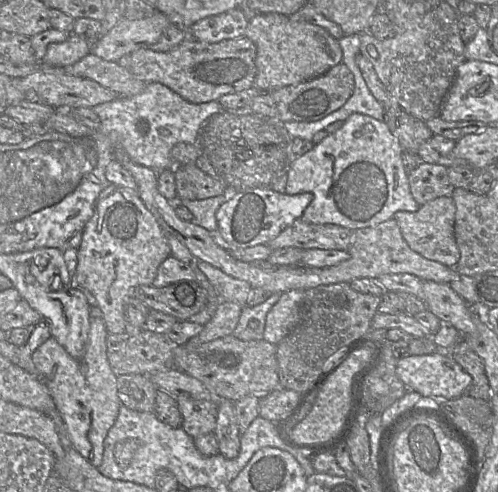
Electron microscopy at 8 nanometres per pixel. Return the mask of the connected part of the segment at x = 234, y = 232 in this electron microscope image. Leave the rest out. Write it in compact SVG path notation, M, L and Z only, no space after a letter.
M271 188L244 189L237 194L231 194L216 211L218 239L228 249L267 244L302 216L313 198L312 193L288 195L275 192Z

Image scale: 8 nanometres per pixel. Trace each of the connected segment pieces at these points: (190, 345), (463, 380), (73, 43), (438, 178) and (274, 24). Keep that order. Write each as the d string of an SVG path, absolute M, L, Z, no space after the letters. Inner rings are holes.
M220 300L219 306L212 319L203 326L203 330L186 344L186 350L194 350L199 345L231 335L236 328L242 306L234 302Z
M437 350L428 355L416 355L401 358L396 366L396 376L408 391L419 393L422 397L455 399L465 394L471 383L471 376L465 372L449 355L449 350Z
M73 33L64 42L51 43L39 62L45 66L66 67L78 62L90 52L90 44Z
M425 162L408 174L408 182L411 194L420 206L441 196L451 196L455 188L449 180L448 168Z
M258 13L250 17L245 36L257 49L254 86L260 92L271 92L308 81L342 63L343 52L338 40L324 28L308 22L292 21L289 16L280 13Z

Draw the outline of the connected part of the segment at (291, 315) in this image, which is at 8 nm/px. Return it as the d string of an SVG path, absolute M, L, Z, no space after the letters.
M305 290L283 292L266 316L263 339L278 345L301 321Z

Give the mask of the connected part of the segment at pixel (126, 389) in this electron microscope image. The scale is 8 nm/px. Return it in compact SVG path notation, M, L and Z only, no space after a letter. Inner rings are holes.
M126 374L117 376L117 391L121 404L137 412L153 412L157 388L150 375Z

